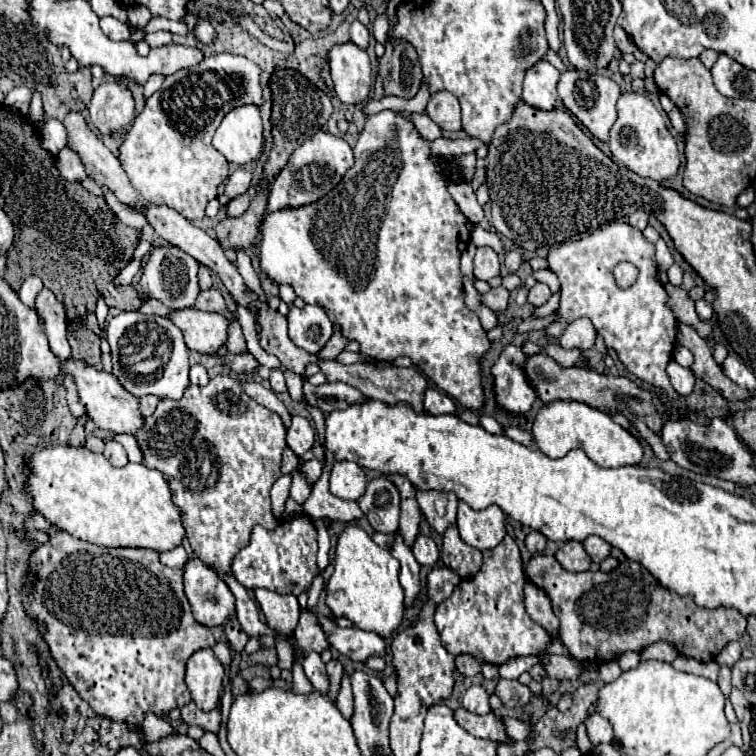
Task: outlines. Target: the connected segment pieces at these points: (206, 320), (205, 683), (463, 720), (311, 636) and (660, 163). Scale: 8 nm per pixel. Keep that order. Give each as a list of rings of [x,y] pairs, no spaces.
[[[180,308],[170,310],[168,318],[182,330],[184,342],[190,350],[210,354],[226,342],[228,320],[220,314],[200,312],[196,308]]]
[[[210,648],[192,654],[186,666],[186,686],[200,710],[210,712],[218,706],[224,674],[222,664]]]
[[[460,708],[456,710],[456,722],[460,722],[460,726],[476,738],[484,738],[484,740],[492,740],[500,744],[512,744],[512,738],[506,734],[506,726],[494,712],[478,716]]]
[[[302,610],[300,614],[300,622],[294,630],[294,636],[298,640],[298,646],[304,650],[304,652],[322,652],[326,648],[330,648],[330,642],[328,642],[328,636],[324,632],[324,628],[320,626],[320,620],[316,614],[312,612],[306,612]]]
[[[626,92],[618,100],[618,120],[610,128],[610,140],[608,140],[610,152],[614,160],[638,176],[652,178],[652,180],[668,180],[672,178],[680,168],[680,154],[676,146],[676,138],[666,128],[666,122],[658,108],[652,104],[652,100],[646,94],[638,92]]]

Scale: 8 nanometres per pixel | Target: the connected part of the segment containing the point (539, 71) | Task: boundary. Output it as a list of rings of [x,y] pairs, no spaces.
[[[540,60],[524,78],[522,100],[538,110],[554,110],[562,102],[556,92],[558,80],[560,72],[548,60]]]

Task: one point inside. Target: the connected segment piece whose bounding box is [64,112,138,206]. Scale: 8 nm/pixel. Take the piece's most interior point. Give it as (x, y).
(100, 163)

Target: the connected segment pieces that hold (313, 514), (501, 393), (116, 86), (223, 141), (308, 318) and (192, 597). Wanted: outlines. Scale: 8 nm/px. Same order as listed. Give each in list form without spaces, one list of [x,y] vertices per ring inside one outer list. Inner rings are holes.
[[[326,452],[326,468],[320,476],[320,480],[314,484],[308,500],[304,502],[304,512],[312,518],[312,520],[338,520],[338,522],[354,522],[360,520],[364,514],[360,510],[360,506],[352,500],[342,500],[332,496],[330,488],[328,488],[328,478],[330,478],[330,466],[334,462],[333,454]]]
[[[510,344],[490,368],[494,376],[496,406],[514,416],[526,414],[536,400],[536,394],[532,394],[532,386],[524,382],[524,374],[516,370],[516,362],[520,362],[520,358],[526,358],[526,354],[518,346]]]
[[[102,82],[88,106],[92,124],[102,134],[122,132],[134,122],[134,98],[124,82]]]
[[[254,104],[232,108],[220,122],[212,146],[232,164],[248,164],[262,152],[262,120]]]
[[[306,304],[302,310],[290,308],[286,318],[288,318],[290,340],[298,348],[302,348],[310,354],[318,354],[334,330],[330,318],[324,314],[324,310],[320,306]]]
[[[190,558],[184,564],[184,592],[194,618],[206,628],[226,626],[236,616],[234,594],[228,584],[200,558]]]

